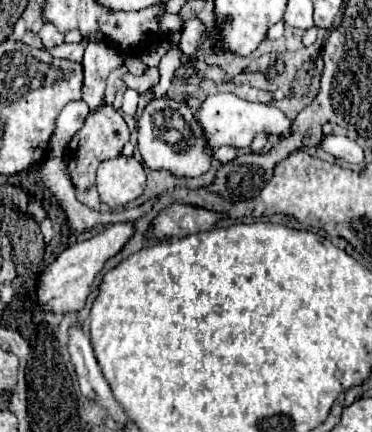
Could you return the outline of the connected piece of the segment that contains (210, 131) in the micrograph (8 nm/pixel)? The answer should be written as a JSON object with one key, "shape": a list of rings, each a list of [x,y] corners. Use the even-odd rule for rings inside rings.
{"shape":[[[228,92],[208,96],[196,110],[196,120],[204,130],[206,144],[212,148],[216,146],[250,148],[252,138],[260,130],[264,130],[266,134],[276,134],[276,136],[284,136],[290,132],[290,120],[284,116],[284,112],[280,112],[272,104],[254,104],[254,102],[238,98],[236,94],[228,94]]]}

